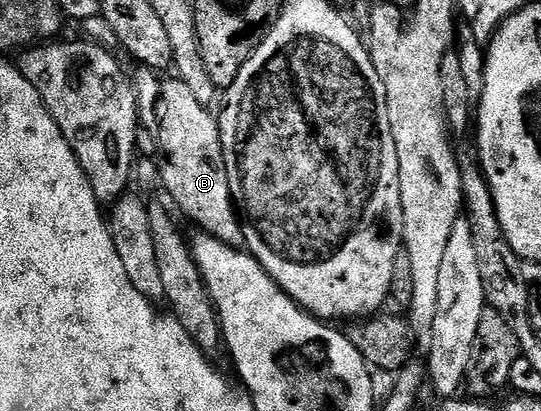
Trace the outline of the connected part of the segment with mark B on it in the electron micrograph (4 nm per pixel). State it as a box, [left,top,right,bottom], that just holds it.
[139,77,246,249]

